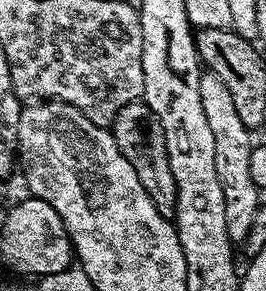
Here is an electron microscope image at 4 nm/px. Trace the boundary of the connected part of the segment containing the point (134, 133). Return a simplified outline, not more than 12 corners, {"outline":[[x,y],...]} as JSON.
{"outline":[[141,100],[111,133],[161,215],[177,202],[163,128]]}

